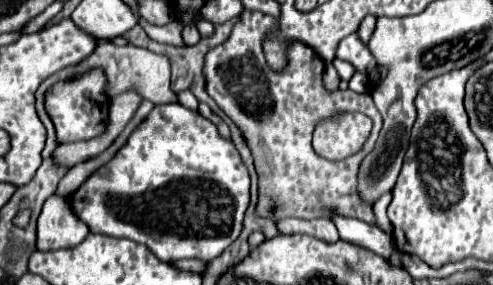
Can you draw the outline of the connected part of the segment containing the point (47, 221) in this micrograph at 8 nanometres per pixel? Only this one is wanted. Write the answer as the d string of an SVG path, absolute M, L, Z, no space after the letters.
M53 194L45 200L41 216L37 220L37 250L47 252L73 248L81 244L87 234L87 224L79 220L67 198Z

